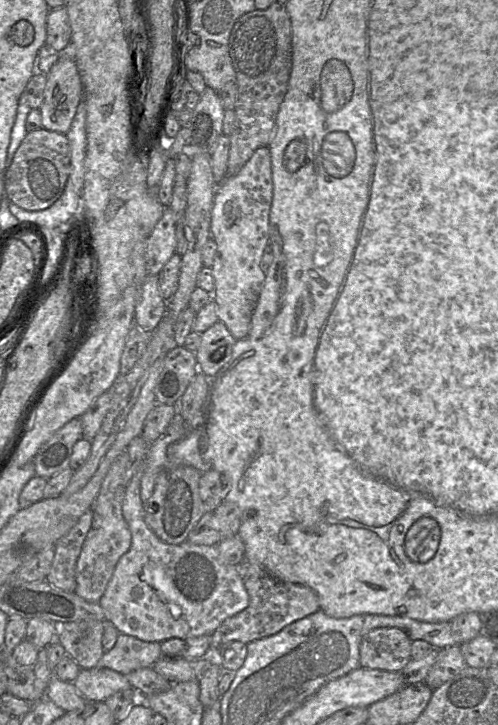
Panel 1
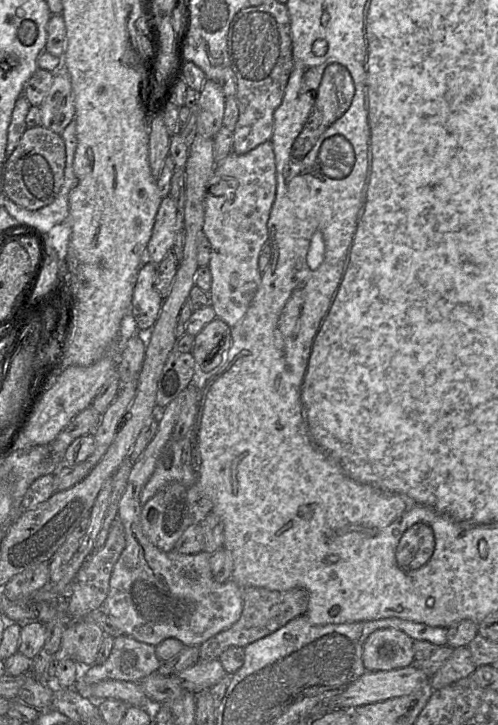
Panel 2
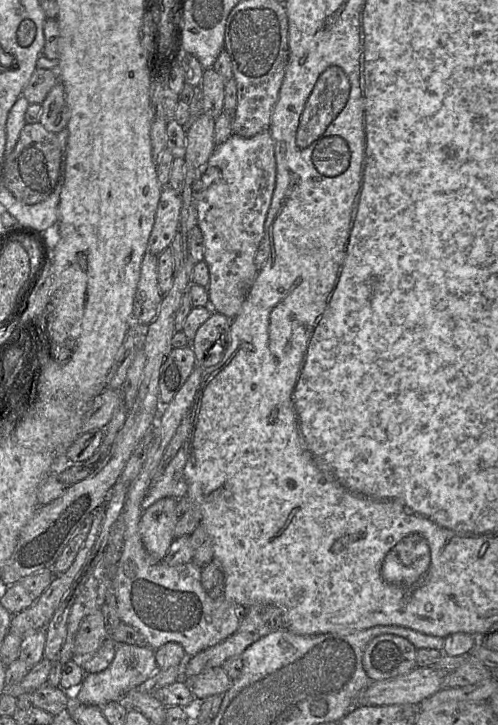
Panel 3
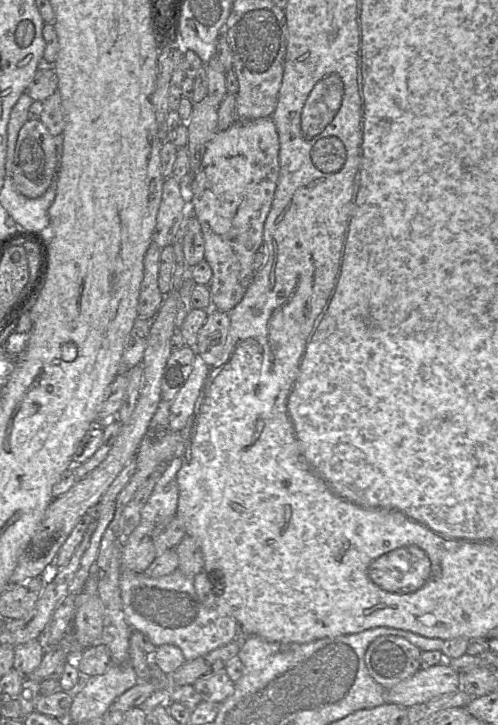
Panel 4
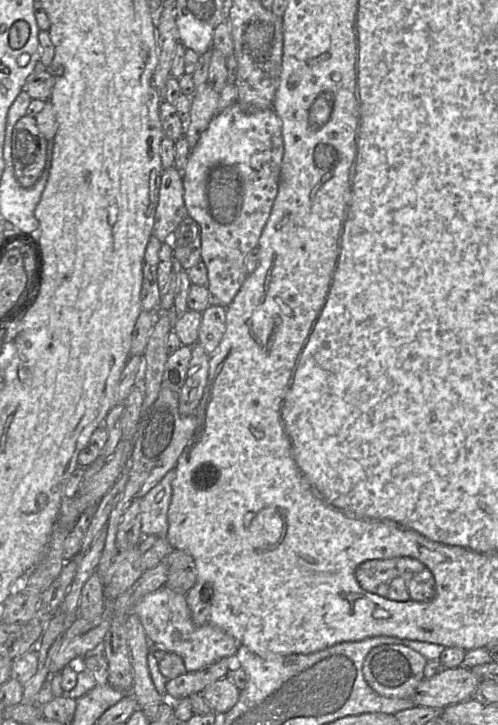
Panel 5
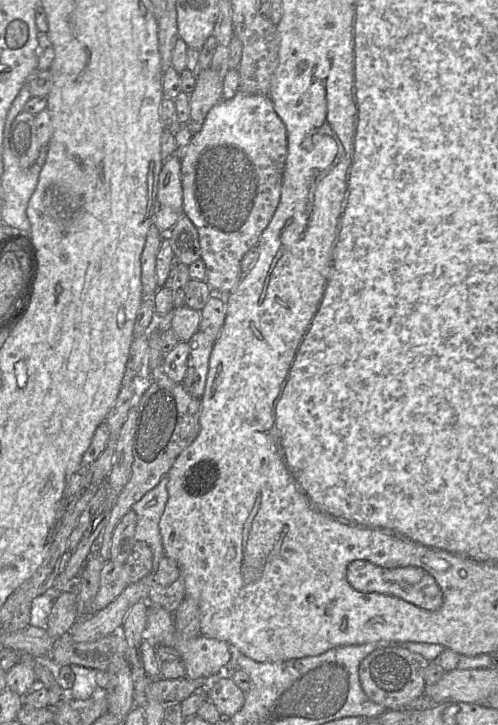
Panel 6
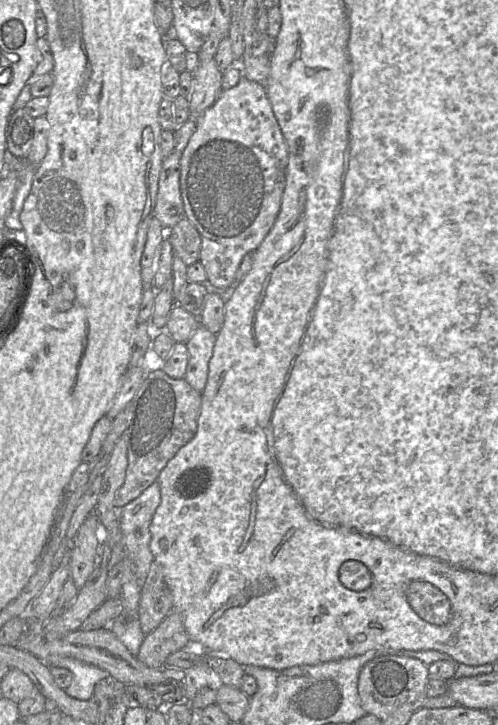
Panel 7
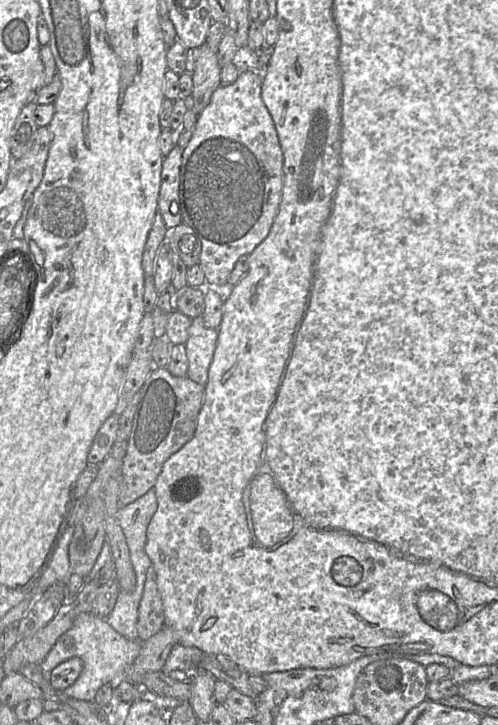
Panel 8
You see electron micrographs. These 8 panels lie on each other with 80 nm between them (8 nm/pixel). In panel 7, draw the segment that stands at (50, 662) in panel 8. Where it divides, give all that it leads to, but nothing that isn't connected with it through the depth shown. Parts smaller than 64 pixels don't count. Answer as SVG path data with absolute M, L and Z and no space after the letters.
M69 657L57 659L50 667L66 668L73 673L73 681L65 691L69 696L78 700L93 699L97 682L109 677L107 671Z

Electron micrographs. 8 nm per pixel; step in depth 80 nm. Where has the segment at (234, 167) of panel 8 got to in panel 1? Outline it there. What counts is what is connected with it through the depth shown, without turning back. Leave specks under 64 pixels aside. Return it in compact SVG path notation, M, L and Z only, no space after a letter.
M269 147L256 149L236 175L226 174L216 186L210 221L211 238L217 246L211 267L215 285L212 300L217 305L218 320L226 326L235 340L241 340L248 335L251 316L265 280L260 262L269 242L272 198Z

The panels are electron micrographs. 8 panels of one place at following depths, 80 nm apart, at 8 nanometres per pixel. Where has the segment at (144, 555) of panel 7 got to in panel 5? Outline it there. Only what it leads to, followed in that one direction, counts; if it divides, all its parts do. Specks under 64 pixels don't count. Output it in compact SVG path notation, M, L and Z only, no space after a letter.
M175 469L168 471L141 499L142 536L166 537L169 527L168 511L172 499L172 482L175 474Z

